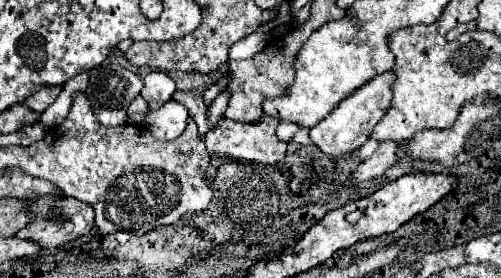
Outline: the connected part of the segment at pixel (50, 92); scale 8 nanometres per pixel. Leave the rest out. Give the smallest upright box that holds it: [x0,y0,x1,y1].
[25,87,61,113]

